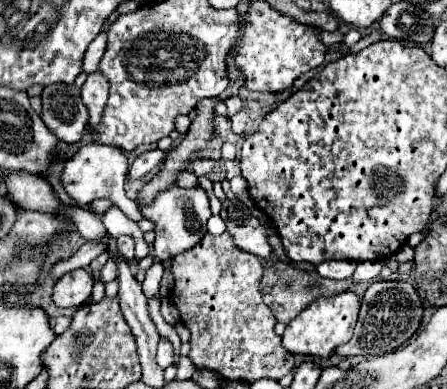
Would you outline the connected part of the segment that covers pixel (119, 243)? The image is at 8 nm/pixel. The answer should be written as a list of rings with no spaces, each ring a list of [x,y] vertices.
[[[122,235],[116,239],[116,247],[118,247],[118,253],[126,259],[126,261],[132,261],[134,259],[134,243],[130,239],[130,235]]]

